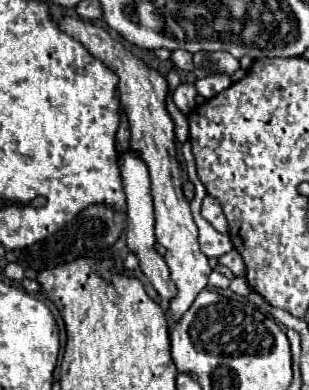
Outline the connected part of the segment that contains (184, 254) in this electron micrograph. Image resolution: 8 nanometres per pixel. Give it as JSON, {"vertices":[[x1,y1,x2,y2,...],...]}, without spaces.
{"vertices":[[72,17,60,19,60,29,66,31,76,41,80,41,96,59,100,59,108,69,112,69,120,79,118,93,130,123,130,151,136,153,148,167,152,181,150,193,154,199,154,217,156,217,156,241,166,247,164,259,170,267,172,281,178,287,178,295,170,301,172,319,178,321,182,313,186,313,186,309,192,305,196,295,208,285,208,275,212,269,208,265,208,257,200,251,198,229,190,213,190,203,182,193,182,169,176,159,174,121,166,109,168,83,158,71,146,67,118,41,114,41,106,29]]}

